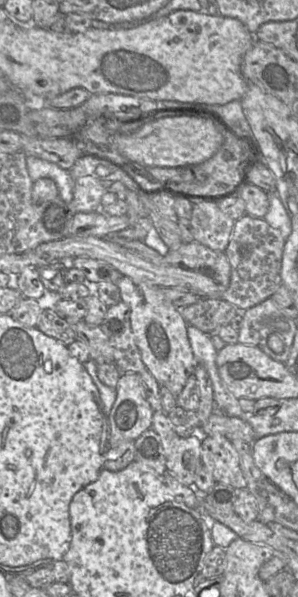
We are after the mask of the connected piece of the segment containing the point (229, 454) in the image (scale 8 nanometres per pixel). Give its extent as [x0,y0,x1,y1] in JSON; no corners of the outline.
[201,436,247,489]

